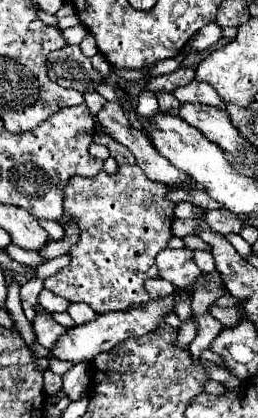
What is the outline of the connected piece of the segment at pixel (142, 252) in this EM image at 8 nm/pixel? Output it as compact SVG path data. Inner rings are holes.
M119 166L115 174L99 172L93 178L71 178L65 186L65 198L63 208L65 214L61 216L59 224L65 226L69 222L75 222L79 228L79 242L69 248L69 266L65 266L55 276L49 276L43 280L43 286L51 290L53 294L59 294L61 298L67 298L69 302L85 302L89 304L97 314L115 312L115 310L129 310L135 306L147 304L151 298L145 292L143 284L149 278L159 278L159 270L155 264L155 256L167 248L167 242L171 238L171 222L175 220L173 208L175 202L167 200L167 192L173 188L153 182L141 172L139 166Z

